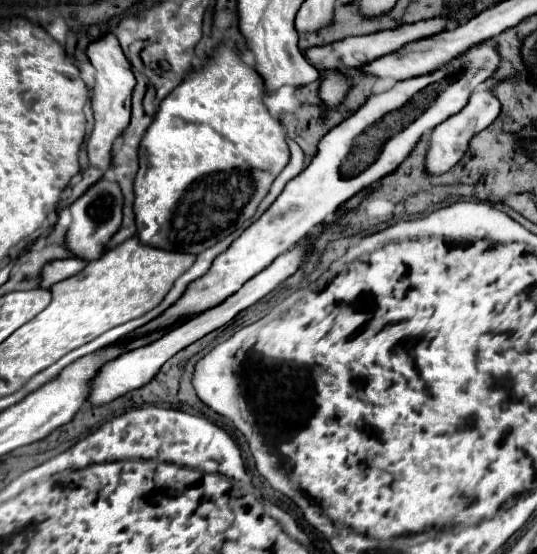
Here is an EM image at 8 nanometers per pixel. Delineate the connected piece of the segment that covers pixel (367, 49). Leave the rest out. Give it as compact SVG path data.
M435 16L435 18L427 18L427 20L419 20L413 24L403 24L395 30L385 30L385 32L377 32L377 34L369 34L369 36L353 36L353 38L345 38L333 44L325 44L325 46L311 46L305 50L305 58L309 60L311 66L315 66L317 70L341 70L341 68L361 68L367 62L373 62L385 54L391 54L399 48L403 48L409 42L415 42L419 38L429 38L433 34L439 34L443 30L447 30L447 26L453 22L453 18L447 16Z

